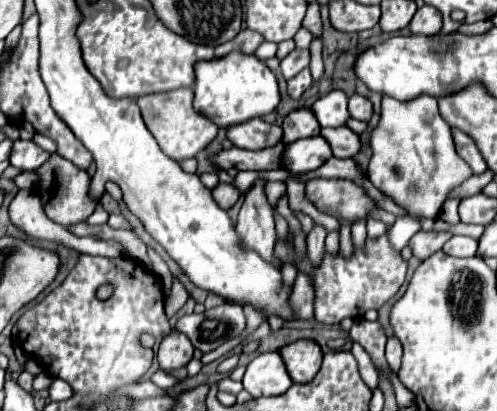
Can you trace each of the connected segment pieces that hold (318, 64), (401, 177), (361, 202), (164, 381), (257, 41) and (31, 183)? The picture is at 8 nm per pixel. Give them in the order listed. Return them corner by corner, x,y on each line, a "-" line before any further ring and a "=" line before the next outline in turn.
313,38
309,48
311,54
309,68
311,69
311,74
314,80
319,80
319,78
323,77
324,75
324,64
321,47
322,47
321,39
=
420,95
412,101
398,101
382,97
382,117
370,137
372,159
368,163
368,179
390,199
408,209
408,217
396,219
388,231
390,245
400,251
408,239
420,231
418,215
434,219
452,187
472,175
470,167
458,155
450,125
438,113
438,101
428,95
=
312,179
306,185
306,199
322,213
334,219
346,219
350,225
366,221
378,203
368,191
350,179
=
158,370
152,375
152,381
154,381
158,387
162,387
162,389
170,389
170,387
174,387
174,385
179,382
176,377
172,377
172,375
166,374
162,370
=
242,29
232,41
228,41
228,43
224,43
224,45
218,45
218,47
214,49
214,53
216,53
216,57
224,57
224,55
228,55
228,53
232,53
232,51
242,51
242,53
254,55
256,49
258,49
262,43
264,43
262,35
258,35
258,33
250,31
250,29
=
23,171
14,178
15,184
19,189
33,189
38,183
38,175
34,171

